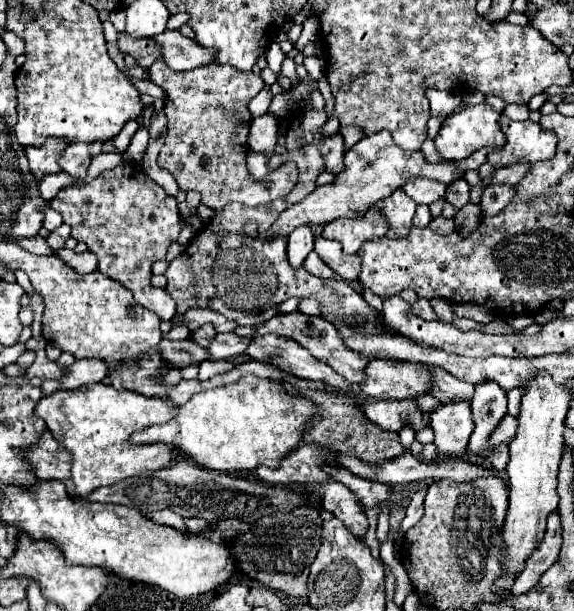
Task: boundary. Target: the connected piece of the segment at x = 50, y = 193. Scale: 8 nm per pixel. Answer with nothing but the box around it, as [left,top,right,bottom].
[39,173,79,201]

